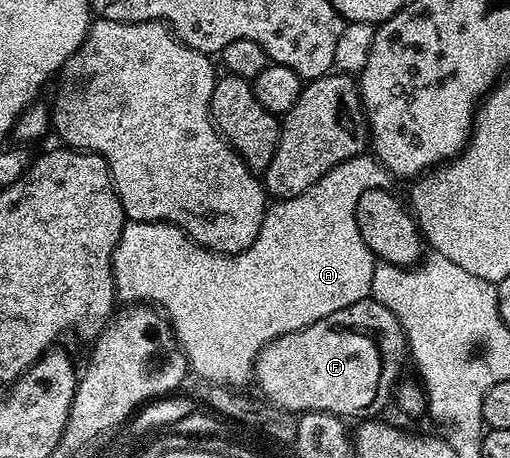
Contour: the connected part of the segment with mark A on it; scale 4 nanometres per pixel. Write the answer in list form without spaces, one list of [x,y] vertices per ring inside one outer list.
[[[363,153],[352,157],[348,161],[336,165],[328,173],[324,173],[324,177],[320,177],[320,181],[316,181],[316,185],[312,185],[309,191],[300,193],[291,199],[271,202],[266,208],[266,216],[260,225],[260,233],[256,237],[256,241],[252,241],[252,245],[248,245],[248,249],[241,251],[239,255],[220,255],[216,251],[208,250],[207,247],[201,247],[181,227],[172,223],[127,222],[126,226],[122,228],[120,241],[114,250],[114,289],[117,298],[126,305],[153,305],[155,308],[161,309],[171,329],[174,330],[174,335],[178,338],[179,347],[185,351],[187,359],[194,361],[198,371],[202,371],[202,374],[208,375],[212,379],[241,382],[246,378],[247,368],[254,367],[258,354],[276,337],[304,329],[308,325],[328,317],[328,313],[340,313],[340,309],[348,309],[360,300],[370,298],[372,273],[376,260],[374,254],[368,249],[368,245],[364,245],[364,237],[360,237],[360,229],[356,225],[356,201],[360,201],[360,197],[364,193],[368,193],[368,189],[389,188],[390,182],[392,182],[390,172],[379,159],[374,158],[373,154]]]

